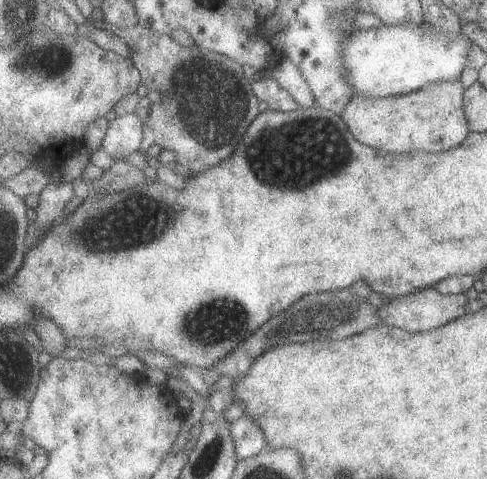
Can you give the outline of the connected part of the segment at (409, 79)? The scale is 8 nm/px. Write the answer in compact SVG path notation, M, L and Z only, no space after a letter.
M425 22L380 26L368 23L353 33L345 44L343 62L348 82L355 86L357 94L371 98L399 96L426 87L429 83L459 79L467 66L469 46L471 41L463 31L456 36Z

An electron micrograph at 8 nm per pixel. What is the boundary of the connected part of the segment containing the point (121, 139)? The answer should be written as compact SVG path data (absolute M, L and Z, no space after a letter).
M137 115L117 116L110 123L107 136L103 139L100 150L117 158L135 152L135 150L141 151L145 138L145 125Z

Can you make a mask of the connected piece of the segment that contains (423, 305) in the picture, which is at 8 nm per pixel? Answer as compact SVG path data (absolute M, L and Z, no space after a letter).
M433 286L418 293L396 298L386 306L380 306L380 315L384 323L389 326L404 328L414 333L430 331L466 315L469 312L467 302L470 296L468 294L444 295Z

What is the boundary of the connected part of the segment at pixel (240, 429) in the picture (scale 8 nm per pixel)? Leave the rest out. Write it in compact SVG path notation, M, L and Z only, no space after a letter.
M242 415L234 420L230 431L231 438L236 444L236 455L239 461L257 456L269 448L266 436L249 415Z

